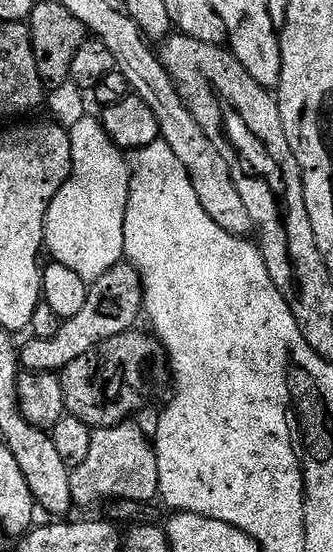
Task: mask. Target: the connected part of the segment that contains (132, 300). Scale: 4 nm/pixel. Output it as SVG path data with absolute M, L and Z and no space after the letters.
M121 262L113 266L100 280L87 289L85 306L81 306L73 318L62 321L59 332L53 338L31 338L27 345L19 348L20 365L28 372L62 373L69 362L77 362L81 354L89 354L101 342L117 338L122 332L136 327L135 319L143 312L143 277L132 264Z

